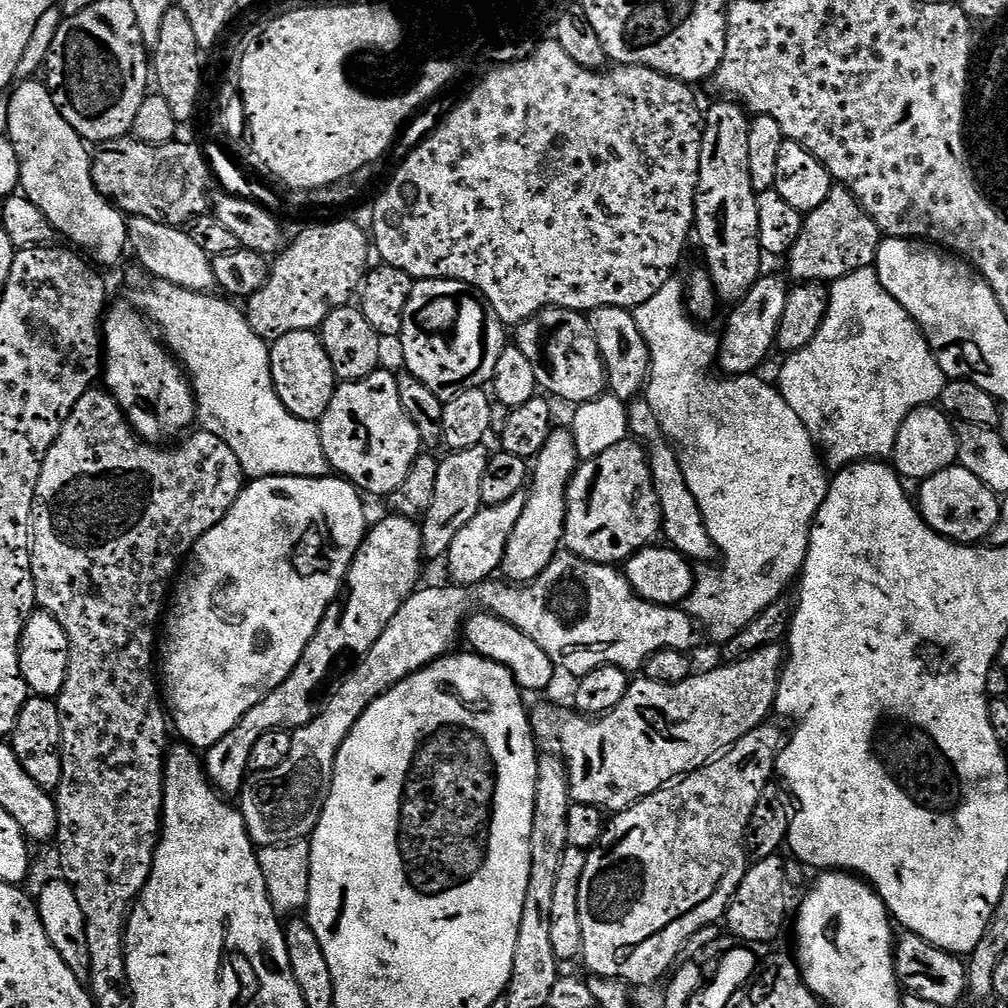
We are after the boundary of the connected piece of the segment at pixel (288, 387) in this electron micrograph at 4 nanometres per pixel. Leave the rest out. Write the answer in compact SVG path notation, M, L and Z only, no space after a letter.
M315 331L292 332L278 338L271 345L273 384L276 387L278 398L286 406L286 410L298 419L319 421L324 411L330 406L330 398L336 393L338 379L331 366L331 360L324 349L321 337Z

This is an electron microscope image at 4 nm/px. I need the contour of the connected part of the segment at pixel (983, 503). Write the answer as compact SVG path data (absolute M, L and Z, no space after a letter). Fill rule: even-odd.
M959 464L952 465L946 470L939 471L930 479L921 481L920 500L918 496L918 507L924 521L936 532L944 537L963 544L978 544L989 537L996 522L998 522L1000 512L1000 500L997 493L992 492L984 482L979 482L978 478Z

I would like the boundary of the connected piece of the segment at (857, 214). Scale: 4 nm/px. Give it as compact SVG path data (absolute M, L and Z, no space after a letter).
M835 185L826 202L805 215L802 234L799 235L798 242L791 247L786 257L788 272L791 276L789 279L795 283L830 284L862 267L872 266L875 263L881 239L880 228L861 207L859 200L843 185Z

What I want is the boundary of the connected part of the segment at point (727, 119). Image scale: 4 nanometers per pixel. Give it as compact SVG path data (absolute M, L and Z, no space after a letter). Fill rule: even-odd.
M720 98L704 118L694 236L700 239L712 287L728 306L740 303L762 275L757 195L750 182L749 113L731 99Z

